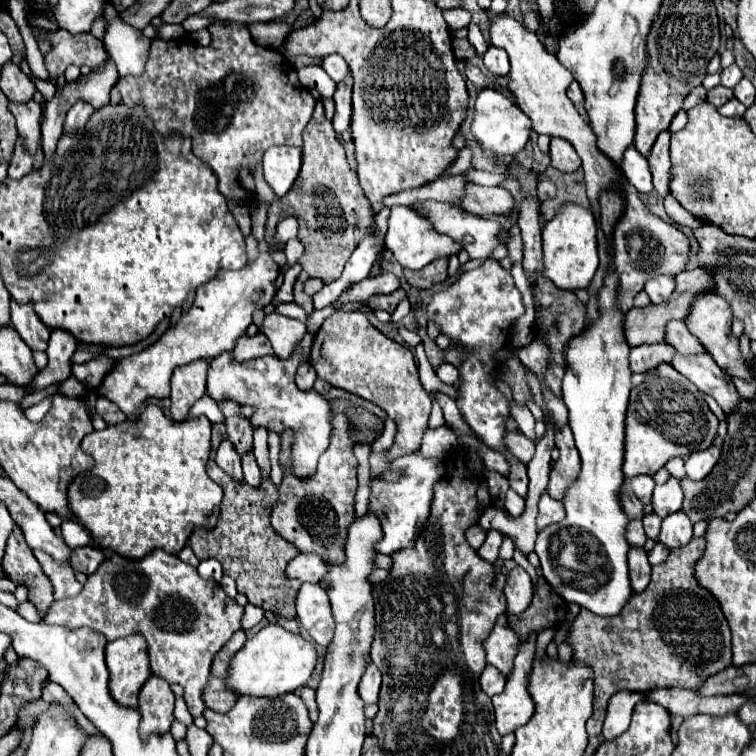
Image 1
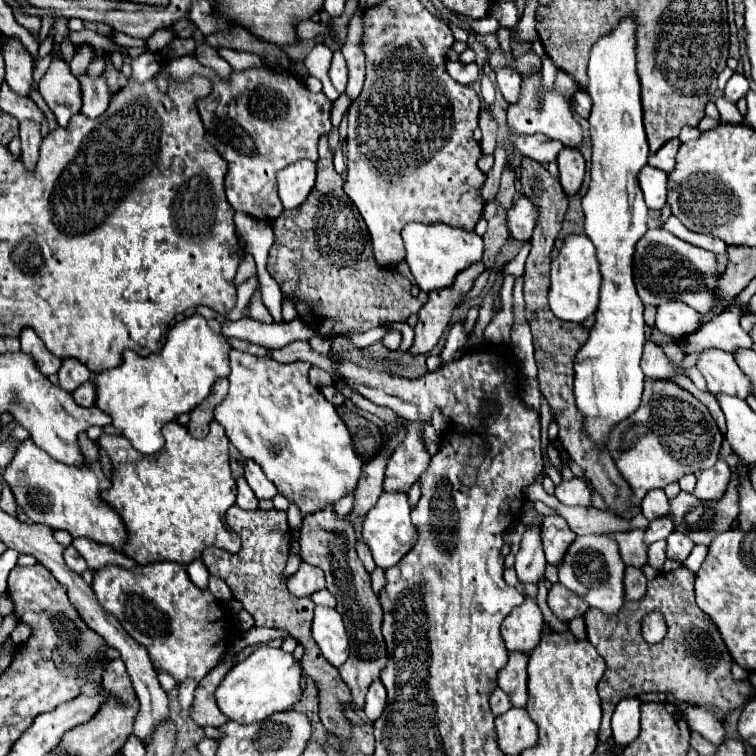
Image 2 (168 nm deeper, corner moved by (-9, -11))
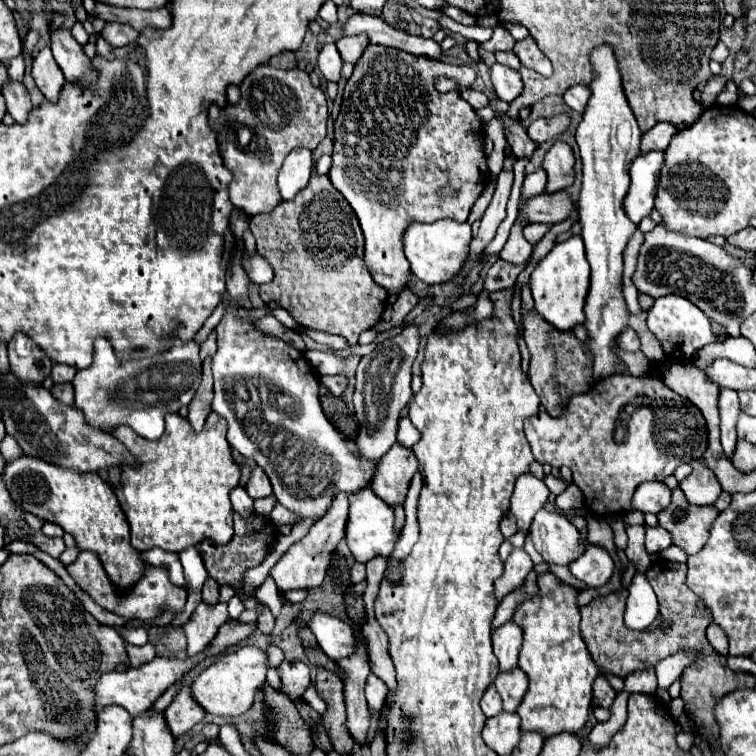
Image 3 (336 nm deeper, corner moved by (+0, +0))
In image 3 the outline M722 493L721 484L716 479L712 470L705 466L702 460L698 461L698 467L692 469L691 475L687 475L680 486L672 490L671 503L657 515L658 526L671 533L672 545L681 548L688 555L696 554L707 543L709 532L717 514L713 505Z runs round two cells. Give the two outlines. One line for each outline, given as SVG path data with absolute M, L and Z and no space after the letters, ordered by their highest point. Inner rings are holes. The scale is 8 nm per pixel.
M702 460L698 461L698 467L692 469L691 475L687 475L679 487L692 507L713 505L722 493L721 484L715 474L705 466Z
M680 487L672 490L671 503L657 515L658 526L671 533L672 545L688 555L696 554L707 543L709 532L717 514L714 505L692 507Z

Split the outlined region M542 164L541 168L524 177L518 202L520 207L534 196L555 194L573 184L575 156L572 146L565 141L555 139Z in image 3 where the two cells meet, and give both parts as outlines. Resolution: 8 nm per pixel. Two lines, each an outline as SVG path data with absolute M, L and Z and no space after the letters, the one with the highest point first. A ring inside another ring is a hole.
M555 139L550 150L545 154L542 169L547 173L545 193L555 194L567 189L575 180L575 156L572 146L561 139Z
M542 167L531 174L527 174L522 181L520 201L518 202L518 205L521 207L521 205L527 203L527 201L534 198L534 196L539 196L539 194L545 193L546 183L547 173L543 171Z

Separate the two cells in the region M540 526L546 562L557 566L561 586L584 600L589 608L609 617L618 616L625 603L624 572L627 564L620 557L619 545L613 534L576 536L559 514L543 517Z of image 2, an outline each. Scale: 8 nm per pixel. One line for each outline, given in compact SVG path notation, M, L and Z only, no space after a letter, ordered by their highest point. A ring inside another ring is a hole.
M559 514L543 517L540 526L546 562L557 566L561 563L569 544L577 537L576 533Z
M595 533L577 536L569 544L561 563L557 564L558 581L561 586L576 594L589 605L609 617L618 616L625 603L624 572L627 564L622 561L619 545L613 534Z

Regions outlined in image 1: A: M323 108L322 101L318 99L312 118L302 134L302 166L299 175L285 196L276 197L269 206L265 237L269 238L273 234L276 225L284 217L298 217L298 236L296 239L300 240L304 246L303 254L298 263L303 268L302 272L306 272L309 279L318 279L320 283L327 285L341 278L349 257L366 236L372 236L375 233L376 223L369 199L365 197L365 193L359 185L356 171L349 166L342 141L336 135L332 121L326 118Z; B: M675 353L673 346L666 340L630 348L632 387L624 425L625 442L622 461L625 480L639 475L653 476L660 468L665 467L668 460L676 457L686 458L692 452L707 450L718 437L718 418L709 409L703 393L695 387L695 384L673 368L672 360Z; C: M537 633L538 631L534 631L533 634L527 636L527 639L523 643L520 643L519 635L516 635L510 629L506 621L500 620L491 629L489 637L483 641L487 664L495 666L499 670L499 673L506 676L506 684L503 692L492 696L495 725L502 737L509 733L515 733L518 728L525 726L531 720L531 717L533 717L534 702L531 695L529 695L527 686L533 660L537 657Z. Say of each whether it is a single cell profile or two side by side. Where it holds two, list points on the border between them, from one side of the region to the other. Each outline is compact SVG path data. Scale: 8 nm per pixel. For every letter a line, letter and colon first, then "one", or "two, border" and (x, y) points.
A: one
B: two, border (671, 365), (664, 362), (649, 370), (632, 373)
C: two, border (520, 643), (514, 660), (508, 677)

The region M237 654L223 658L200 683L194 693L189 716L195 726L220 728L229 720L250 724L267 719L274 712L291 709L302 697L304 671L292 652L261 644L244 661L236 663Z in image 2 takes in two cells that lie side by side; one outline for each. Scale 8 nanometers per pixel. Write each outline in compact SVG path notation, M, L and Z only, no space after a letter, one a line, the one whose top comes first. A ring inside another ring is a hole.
M261 644L244 661L233 665L215 691L219 711L237 723L250 724L267 719L274 712L291 709L302 697L304 671L292 652Z
M233 654L223 658L219 665L216 665L200 683L197 683L193 707L189 714L195 726L201 728L206 728L206 726L220 728L220 726L229 721L223 711L219 711L215 691L228 671L236 664L236 657L237 654Z

